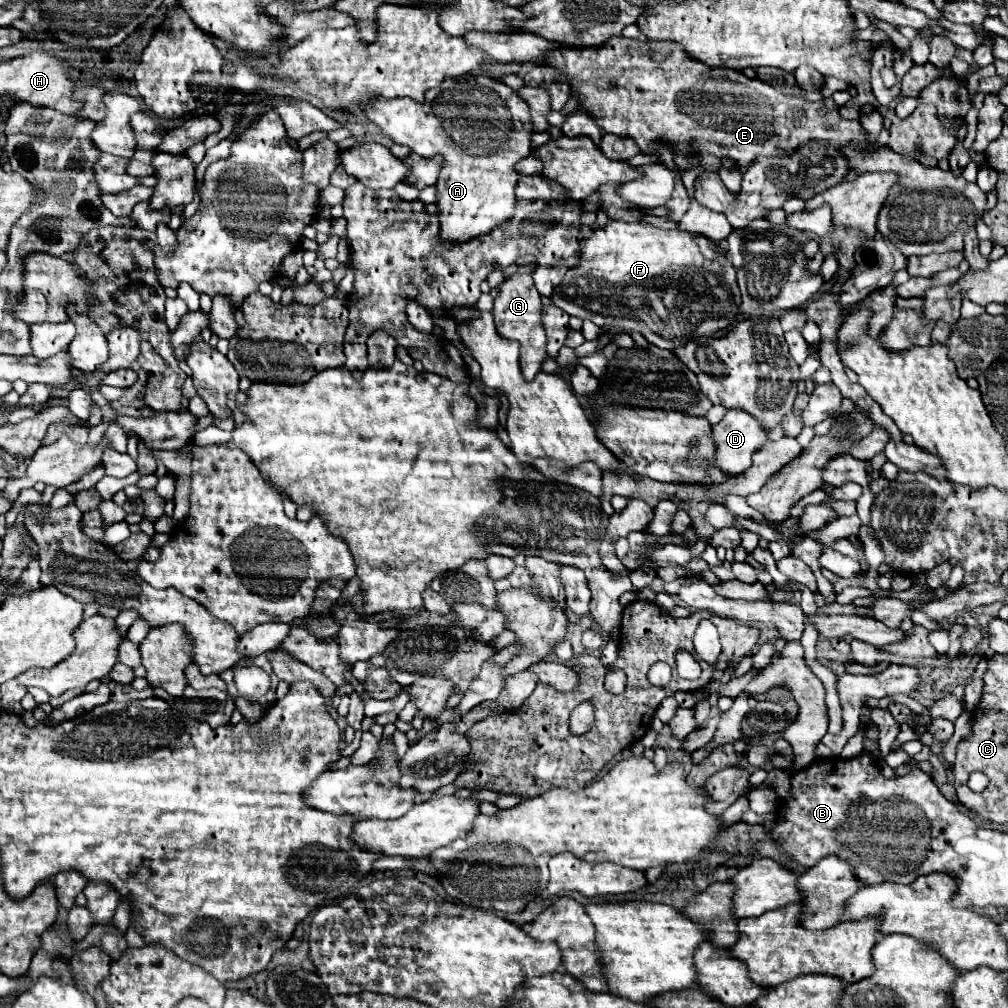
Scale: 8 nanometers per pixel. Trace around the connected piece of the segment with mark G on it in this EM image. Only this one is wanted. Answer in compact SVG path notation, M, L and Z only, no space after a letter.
M519 266L519 270L511 276L505 278L505 282L499 288L499 296L493 302L493 316L495 316L495 328L499 336L507 340L515 340L521 346L521 356L519 356L519 366L523 372L525 380L533 380L537 372L541 370L543 360L547 358L545 354L545 330L541 326L541 296L533 284L531 272L533 266Z

